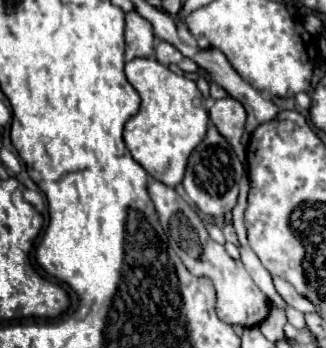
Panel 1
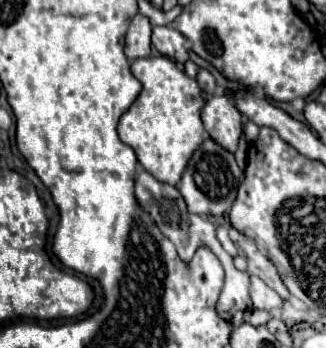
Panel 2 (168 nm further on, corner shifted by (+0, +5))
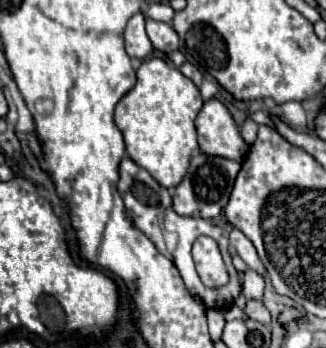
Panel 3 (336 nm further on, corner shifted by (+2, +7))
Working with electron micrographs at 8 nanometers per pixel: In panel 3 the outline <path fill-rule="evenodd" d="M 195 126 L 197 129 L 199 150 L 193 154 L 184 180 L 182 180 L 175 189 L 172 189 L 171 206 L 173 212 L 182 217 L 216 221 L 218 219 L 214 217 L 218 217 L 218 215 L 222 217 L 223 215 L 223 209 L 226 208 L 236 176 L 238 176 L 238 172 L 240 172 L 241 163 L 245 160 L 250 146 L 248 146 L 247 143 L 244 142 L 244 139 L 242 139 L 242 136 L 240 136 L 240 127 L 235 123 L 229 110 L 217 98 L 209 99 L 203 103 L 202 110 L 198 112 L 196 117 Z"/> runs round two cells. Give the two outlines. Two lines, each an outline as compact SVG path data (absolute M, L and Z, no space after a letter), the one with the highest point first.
M213 98L203 103L195 126L199 152L231 159L240 164L245 160L250 146L240 136L240 127L219 99Z
M197 151L193 154L184 180L175 189L172 189L171 206L173 212L182 217L218 220L214 217L218 217L218 215L222 217L223 209L226 208L240 168L241 164L231 159L204 155L204 153Z

